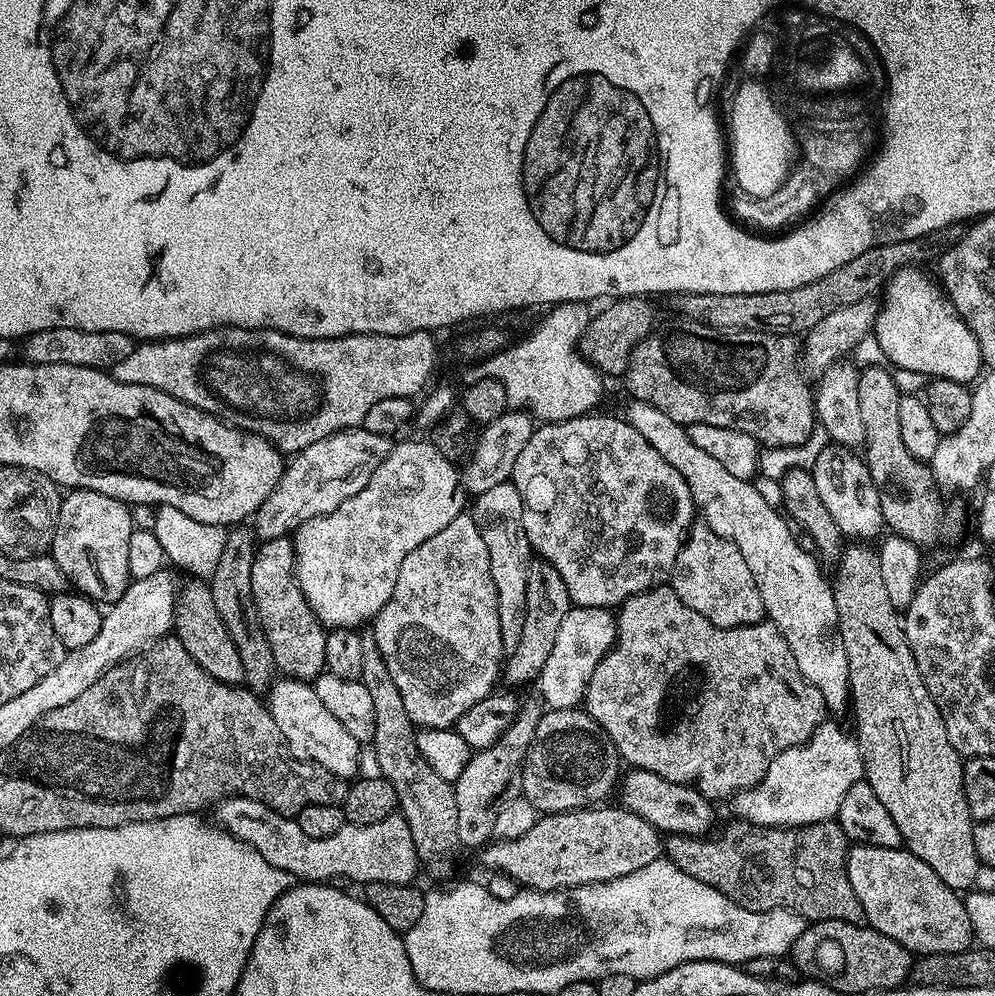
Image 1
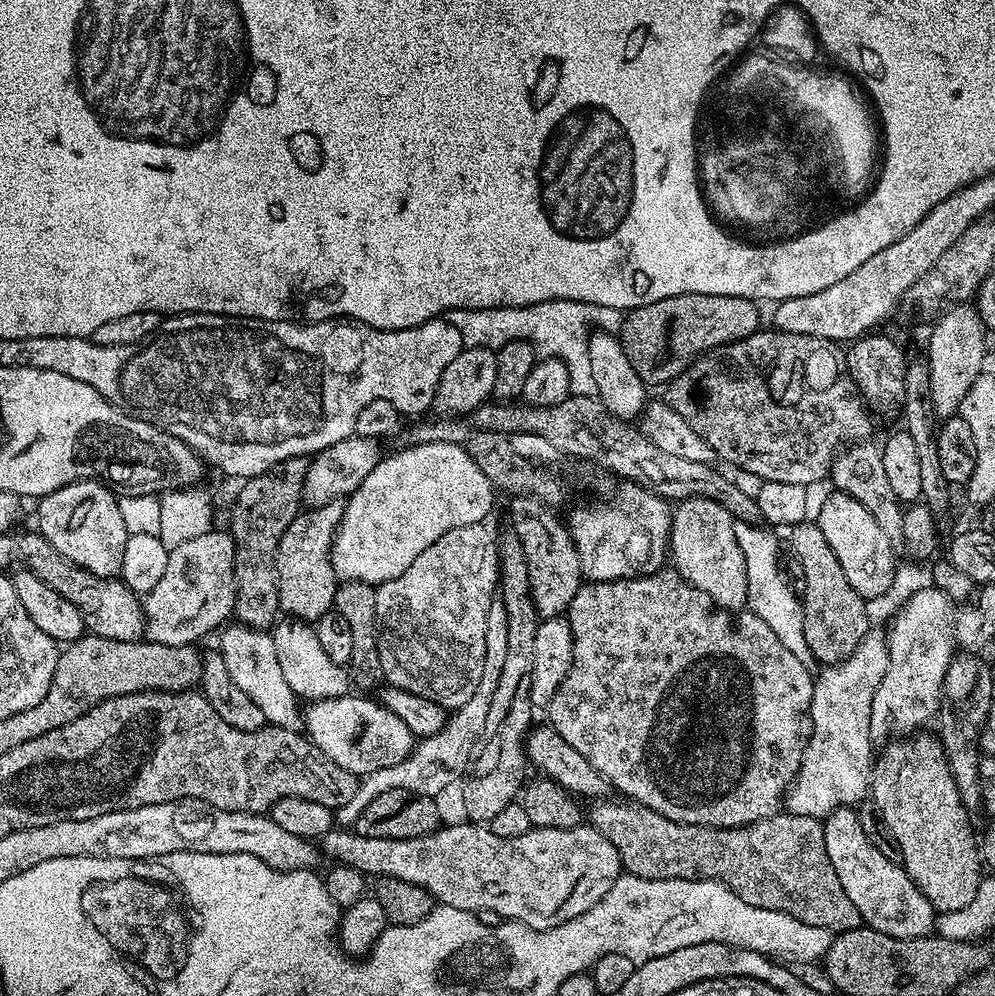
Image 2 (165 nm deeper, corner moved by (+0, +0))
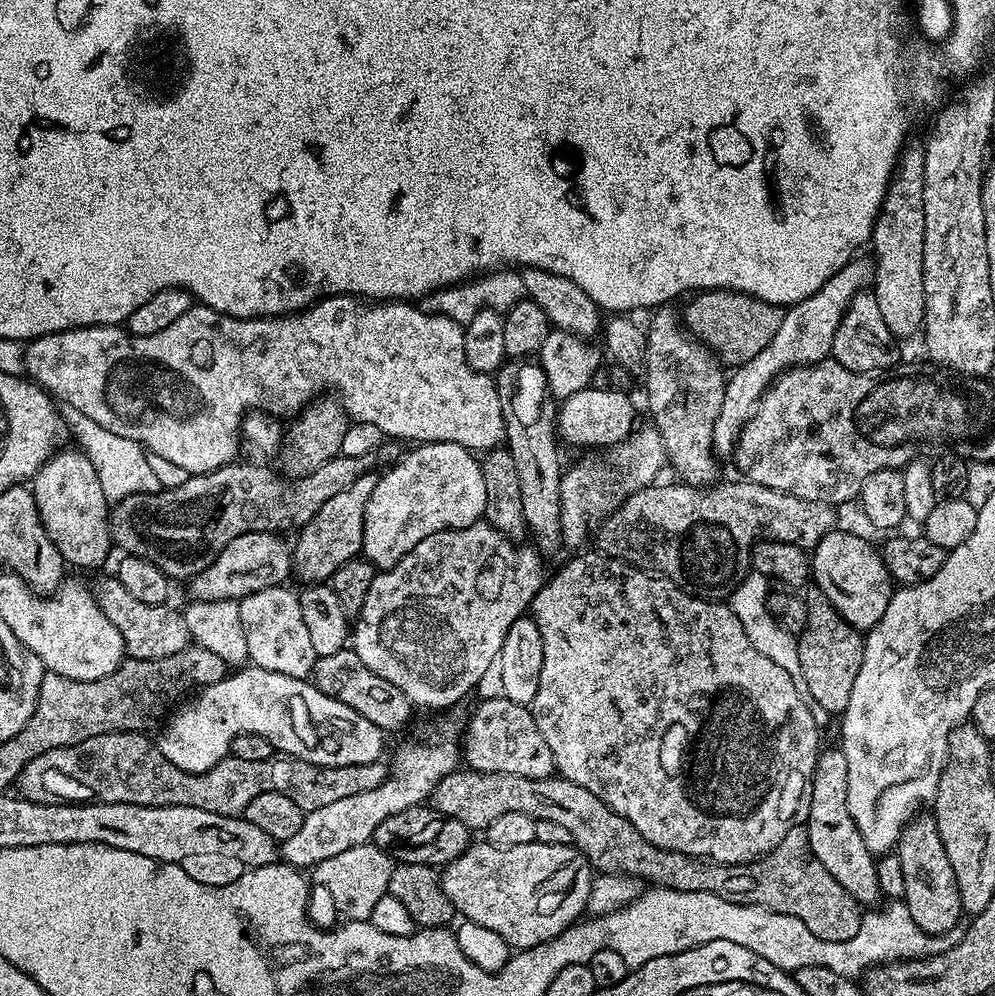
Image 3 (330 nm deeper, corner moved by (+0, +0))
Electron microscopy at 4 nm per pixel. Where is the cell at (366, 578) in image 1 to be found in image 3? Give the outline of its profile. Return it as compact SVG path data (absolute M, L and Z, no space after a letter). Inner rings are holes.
M420 444L413 448L416 449L405 451L402 458L377 479L374 494L370 494L370 502L366 502L362 556L378 570L393 568L422 538L430 538L430 534L477 523L486 510L486 482L482 482L480 460L469 449L457 444Z

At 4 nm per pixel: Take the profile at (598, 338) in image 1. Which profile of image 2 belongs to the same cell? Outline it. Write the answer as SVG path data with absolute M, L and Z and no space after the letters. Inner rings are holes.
M687 292L631 309L618 335L630 366L634 366L645 386L664 386L669 380L685 375L692 362L704 353L757 332L761 324L756 308L757 301L744 296Z

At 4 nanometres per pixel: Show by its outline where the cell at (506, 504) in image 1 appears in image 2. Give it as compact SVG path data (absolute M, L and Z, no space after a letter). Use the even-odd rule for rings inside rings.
M499 598L490 602L490 614L486 614L486 654L482 662L482 678L478 678L478 690L474 690L474 694L470 694L468 701L461 708L455 709L449 715L448 721L444 724L444 729L433 736L425 736L413 747L412 752L405 760L398 762L394 766L386 766L368 773L360 781L360 785L356 787L354 798L350 798L350 802L346 802L346 806L335 809L334 816L341 825L355 825L356 820L362 814L362 810L366 810L366 806L370 806L370 802L374 802L374 798L378 798L378 794L386 794L386 790L410 790L417 792L423 796L439 797L439 792L444 792L452 783L459 781L461 777L467 773L468 763L470 762L470 754L474 750L474 746L478 742L478 738L482 734L482 730L486 730L486 714L490 714L490 702L494 699L494 690L498 687L498 678L502 674L502 662L506 662L506 610L504 603Z

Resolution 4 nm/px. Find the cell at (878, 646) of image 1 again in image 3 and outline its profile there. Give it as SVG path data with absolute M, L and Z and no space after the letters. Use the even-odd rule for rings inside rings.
M931 814L913 816L902 830L894 855L902 862L902 878L906 878L902 902L920 929L928 936L940 936L955 924L961 923L958 882L954 882L954 870L950 867L950 858L946 858L946 846L942 846L936 817Z

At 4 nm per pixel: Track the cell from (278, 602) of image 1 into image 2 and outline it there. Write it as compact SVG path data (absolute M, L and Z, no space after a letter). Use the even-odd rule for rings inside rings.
M343 499L317 504L299 512L294 518L294 522L290 522L290 526L286 526L286 534L282 534L276 547L275 567L278 602L280 603L280 612L285 617L315 622L322 614L333 611L336 603L338 577L332 569L332 540L336 537L336 528L340 524L340 519L344 517L344 506Z

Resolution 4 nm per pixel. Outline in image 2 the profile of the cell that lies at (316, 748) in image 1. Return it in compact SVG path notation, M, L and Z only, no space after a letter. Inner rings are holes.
M232 622L219 633L219 636L218 651L225 659L233 684L249 696L250 702L254 702L259 710L262 710L269 725L299 729L302 724L302 704L294 690L290 690L290 685L286 683L282 666L278 666L278 653L274 651L271 635L267 631Z

